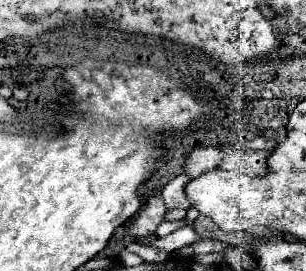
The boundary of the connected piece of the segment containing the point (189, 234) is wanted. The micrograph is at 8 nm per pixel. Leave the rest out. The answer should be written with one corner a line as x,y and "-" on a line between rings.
183,226
179,230
175,230
173,234
169,236
163,236
163,238
155,238
151,242
151,246
159,248
159,250
165,250
165,252
173,252
177,248
183,248
183,246
189,246
193,242
199,242
203,240
203,236
193,228
193,226

